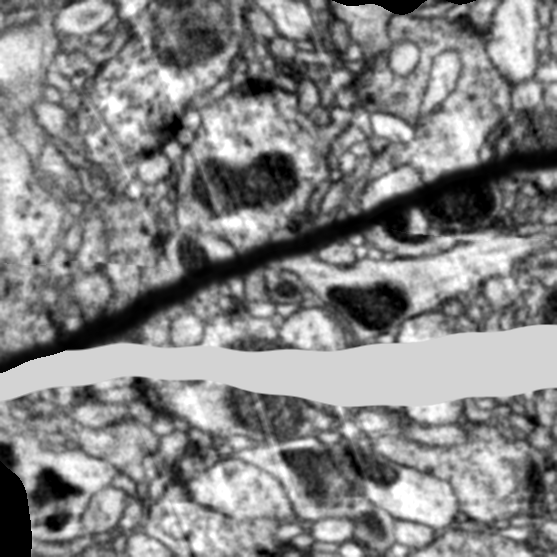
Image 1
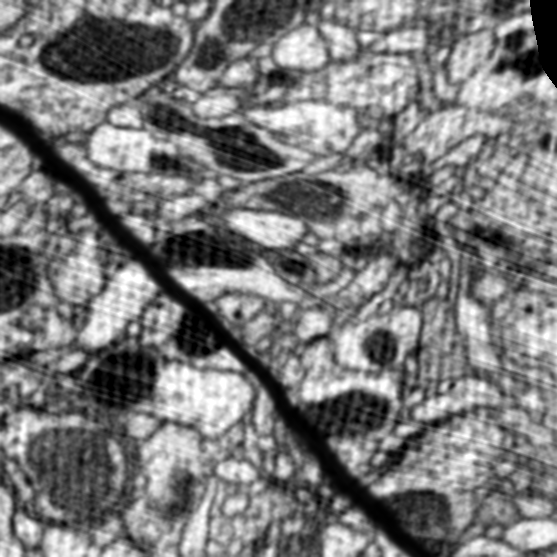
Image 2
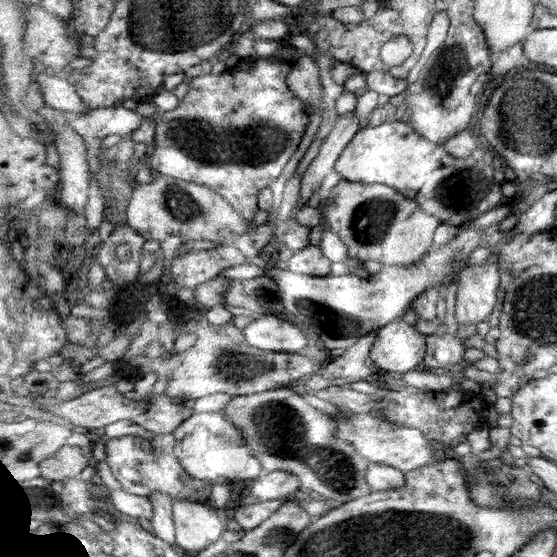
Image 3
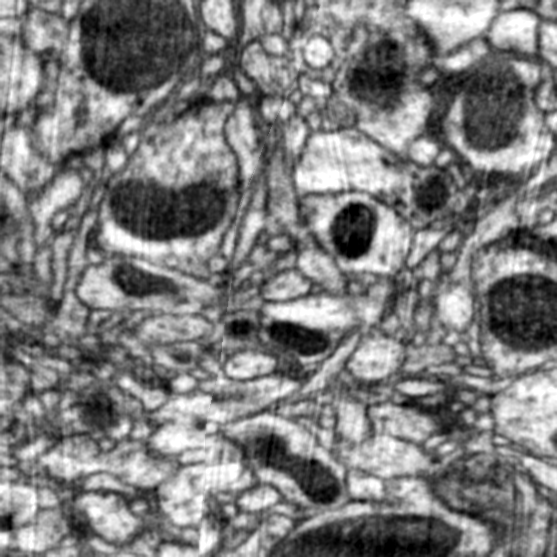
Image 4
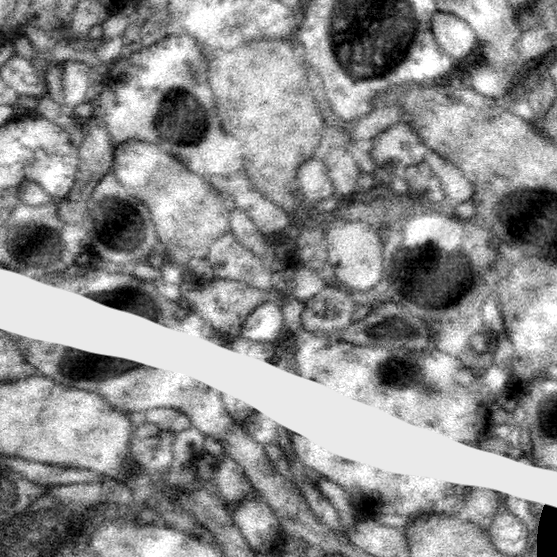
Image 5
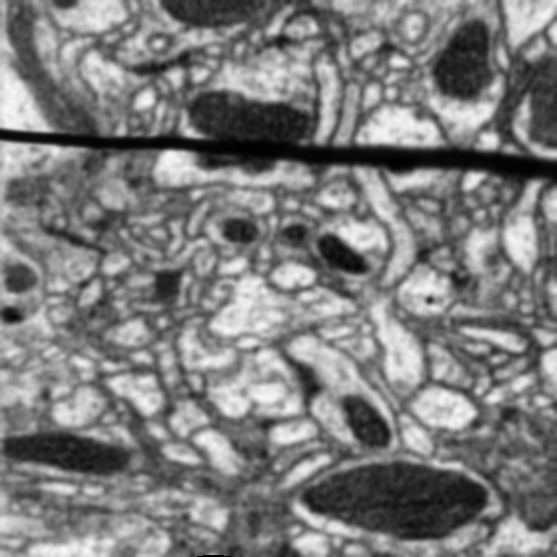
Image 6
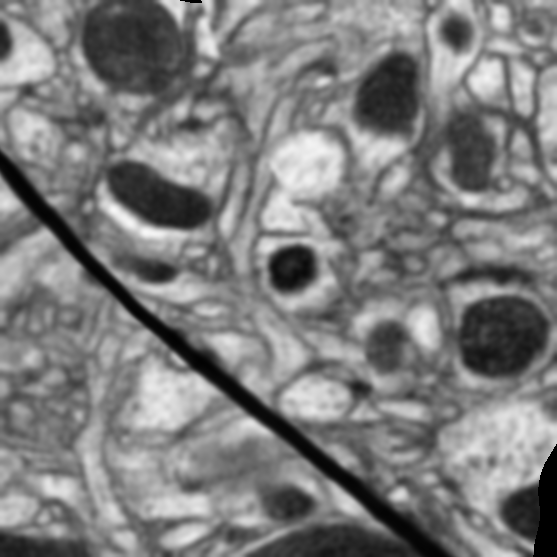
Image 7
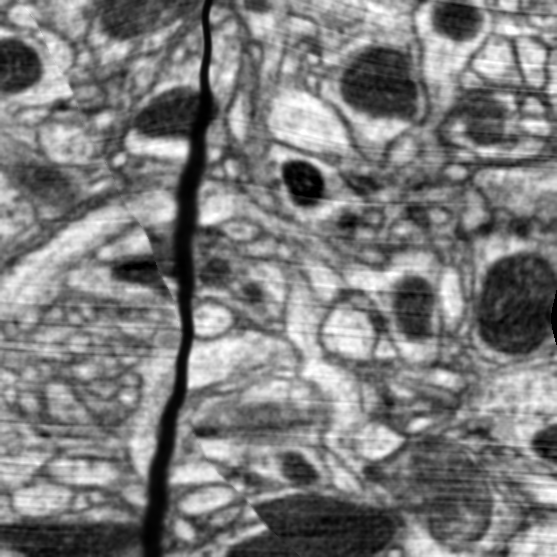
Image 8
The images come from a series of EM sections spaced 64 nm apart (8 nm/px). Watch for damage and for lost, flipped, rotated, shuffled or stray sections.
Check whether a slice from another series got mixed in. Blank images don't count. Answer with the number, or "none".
5

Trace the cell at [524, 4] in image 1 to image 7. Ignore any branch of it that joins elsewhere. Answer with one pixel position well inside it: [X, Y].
[455, 37]

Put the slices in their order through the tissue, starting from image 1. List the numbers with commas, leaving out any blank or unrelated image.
1, 2, 3, 4, 6, 7, 8

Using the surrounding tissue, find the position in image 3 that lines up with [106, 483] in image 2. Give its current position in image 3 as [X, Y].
[503, 96]

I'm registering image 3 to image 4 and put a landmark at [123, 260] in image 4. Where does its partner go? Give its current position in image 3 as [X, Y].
[178, 186]

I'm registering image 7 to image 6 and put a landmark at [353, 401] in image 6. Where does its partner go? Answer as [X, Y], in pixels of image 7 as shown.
[262, 481]

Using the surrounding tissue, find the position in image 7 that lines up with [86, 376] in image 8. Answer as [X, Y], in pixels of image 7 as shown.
[43, 394]

